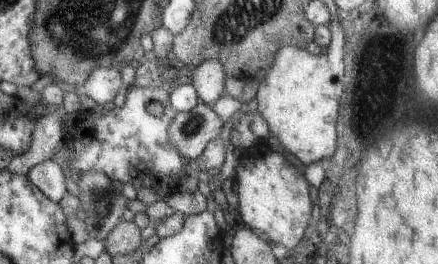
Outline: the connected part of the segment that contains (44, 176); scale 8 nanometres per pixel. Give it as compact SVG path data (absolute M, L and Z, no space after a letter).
M51 159L34 166L28 176L49 198L60 203L68 194L64 169L56 159Z

